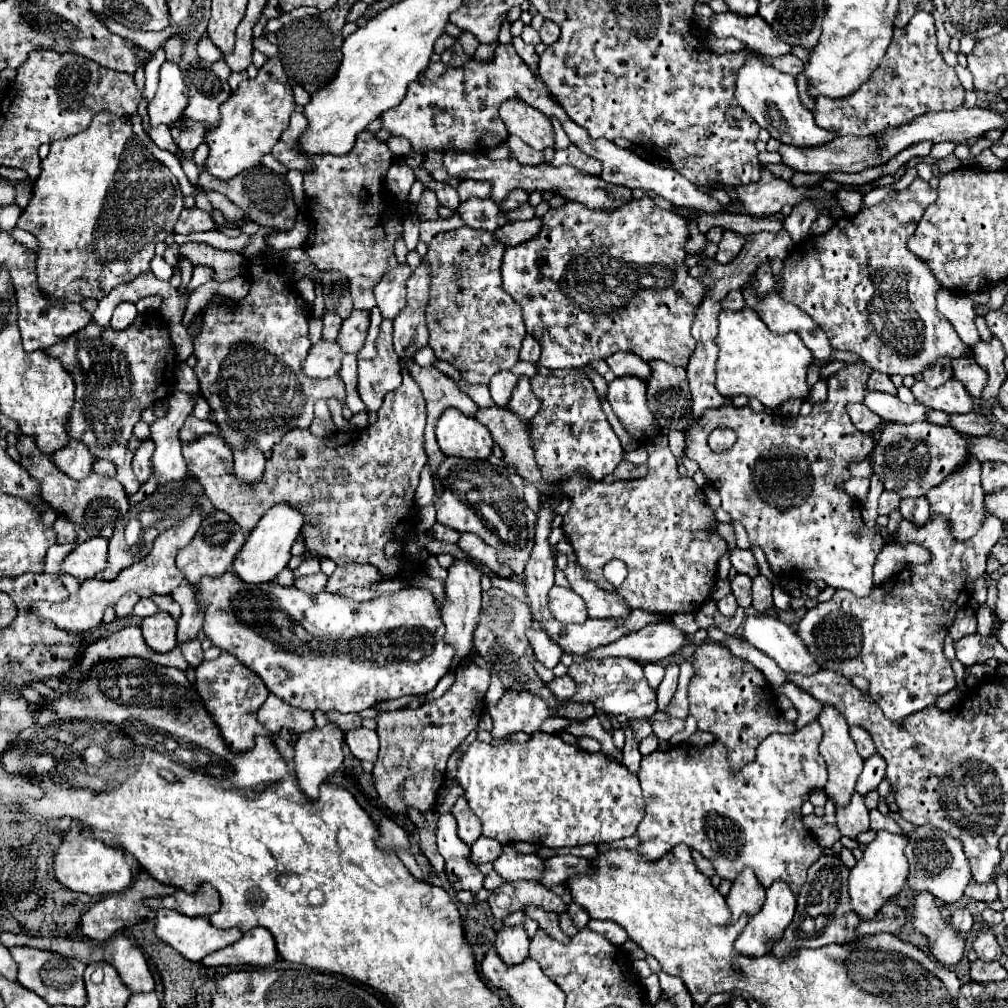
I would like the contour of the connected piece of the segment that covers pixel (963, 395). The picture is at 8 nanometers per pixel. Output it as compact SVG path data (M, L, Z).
M950 378L938 388L930 388L924 380L916 380L912 386L912 394L916 402L946 414L968 414L972 410L972 398L956 378Z

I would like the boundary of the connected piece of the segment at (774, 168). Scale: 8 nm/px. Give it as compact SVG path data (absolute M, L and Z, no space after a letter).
M764 164L762 170L768 170L768 172L772 172L776 178L784 178L784 180L790 180L792 174L794 174L794 170L786 168L786 166L782 166L782 164Z

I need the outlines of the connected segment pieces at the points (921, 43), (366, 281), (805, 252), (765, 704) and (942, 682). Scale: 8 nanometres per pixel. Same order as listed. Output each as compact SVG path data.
M918 12L908 26L894 27L886 56L858 92L838 100L830 100L828 96L814 98L814 120L820 128L838 136L880 136L888 128L910 124L910 120L928 112L960 108L962 102L964 88L954 68L948 66L938 52L934 18L930 12Z
M292 112L288 128L282 132L280 140L272 148L272 154L286 166L286 168L296 168L304 170L304 192L308 198L308 218L310 218L310 236L306 240L306 254L314 260L314 264L320 270L338 270L350 280L350 294L354 300L354 308L358 310L372 310L376 306L374 300L374 286L382 278L386 270L390 270L396 262L394 256L394 240L402 232L402 224L398 218L400 210L396 202L388 200L388 194L384 194L384 178L386 170L392 164L392 154L384 142L378 142L372 132L362 132L356 140L356 146L352 152L344 156L308 156L302 154L302 150L296 146L296 140L302 136L302 130L308 128L306 116L300 112Z
M914 180L906 190L898 194L892 202L880 202L872 208L862 210L856 216L846 216L836 220L836 224L824 232L822 236L812 236L798 244L794 252L784 260L784 268L780 272L782 280L776 282L770 262L762 262L756 268L756 278L752 280L752 288L756 296L778 292L786 302L796 304L800 310L810 314L820 328L828 334L832 346L836 350L848 350L858 354L866 364L874 370L892 374L922 374L926 366L934 364L938 358L958 358L958 356L974 356L974 350L960 340L954 326L936 310L936 294L942 288L930 266L924 260L914 256L906 248L906 240L912 234L912 226L918 224L924 210L936 200L936 190L928 186L924 180Z
M704 642L692 656L694 676L688 688L690 716L698 720L698 730L712 732L728 748L728 760L734 770L754 760L758 742L768 734L794 732L794 724L786 722L782 710L776 706L776 696L764 674L752 664L736 658L730 650L716 642Z
M938 514L932 516L924 526L902 520L898 530L890 534L890 540L898 544L914 542L926 548L932 554L932 560L926 564L908 564L902 572L888 578L886 584L874 586L866 598L858 598L846 590L836 590L828 602L806 610L796 632L820 668L842 672L846 678L864 676L870 682L868 692L872 700L882 708L886 718L902 720L922 708L934 706L940 696L956 688L956 674L942 652L944 638L948 636L948 628L954 622L954 616L968 606L974 592L974 582L984 574L988 552L998 542L1002 532L1004 526L996 516L986 516L980 530L970 540L954 538L954 534L950 534L950 522Z

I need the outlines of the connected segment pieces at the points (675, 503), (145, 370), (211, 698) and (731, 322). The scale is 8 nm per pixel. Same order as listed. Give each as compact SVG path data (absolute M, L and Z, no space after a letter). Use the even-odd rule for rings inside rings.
M658 434L654 442L648 442L646 450L650 472L642 480L608 484L604 480L592 480L582 472L574 472L564 482L556 484L558 494L570 500L570 510L564 514L562 530L570 544L574 546L578 564L588 570L588 578L594 580L600 588L622 596L622 600L626 600L630 608L640 608L664 616L680 612L694 614L702 608L702 604L714 590L716 566L726 552L726 542L710 532L712 524L710 516L714 516L714 512L704 500L704 490L696 486L692 478L680 478L680 474L676 472L678 460L668 448L666 434ZM612 558L620 558L628 566L628 576L622 582L622 586L612 586L602 574L604 564L610 562Z
M148 312L144 316L138 314L134 324L130 324L126 330L120 330L120 332L112 330L110 326L102 328L96 322L90 322L86 328L82 328L82 332L74 332L74 336L48 348L46 354L52 358L58 358L76 382L74 408L70 412L70 418L66 420L68 436L82 440L92 454L100 454L102 458L110 460L116 466L116 480L126 488L126 494L132 496L134 492L138 492L140 482L132 474L132 452L128 450L126 444L132 436L134 424L140 420L140 412L148 404L166 398L172 388L170 384L174 376L176 354L174 354L174 346L162 316L156 312Z
M222 652L214 660L204 660L196 668L196 690L202 698L202 702L206 704L208 712L212 714L214 722L220 726L226 744L234 752L244 752L244 750L252 748L254 746L254 736L258 736L258 734L272 736L256 720L256 710L268 698L266 684L262 684L262 680L258 680L258 676L254 676L254 672L250 672L250 668L246 668L230 652Z
M752 308L738 312L722 310L718 320L716 388L724 398L734 398L738 394L748 398L758 396L764 406L776 408L790 398L806 396L806 370L812 364L812 354L794 332L784 336L770 332Z

